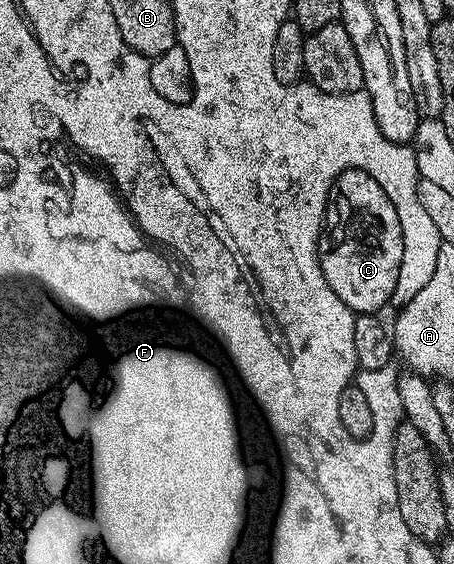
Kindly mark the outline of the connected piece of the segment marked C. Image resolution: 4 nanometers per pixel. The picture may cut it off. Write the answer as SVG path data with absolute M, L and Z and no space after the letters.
M344 170L333 182L333 190L329 193L325 226L327 241L321 254L321 267L335 296L339 296L354 315L371 314L380 311L380 306L390 305L395 280L399 280L399 264L403 264L403 232L399 228L399 216L395 216L395 204L383 188L366 171Z

